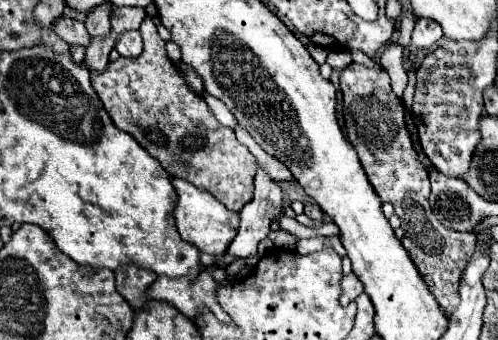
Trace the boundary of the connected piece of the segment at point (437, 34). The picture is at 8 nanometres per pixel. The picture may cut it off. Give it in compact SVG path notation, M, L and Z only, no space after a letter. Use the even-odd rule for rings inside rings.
M418 18L416 28L414 28L414 32L412 32L412 46L414 46L414 48L428 50L428 48L432 48L440 38L442 38L442 28L440 28L438 22L426 20L426 18Z

